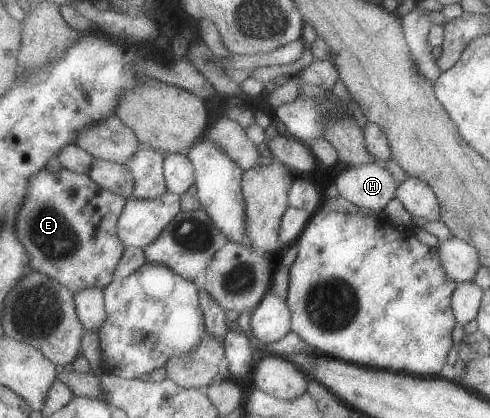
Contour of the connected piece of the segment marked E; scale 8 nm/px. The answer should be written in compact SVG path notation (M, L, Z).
M46 168L30 179L30 189L18 217L19 241L29 250L31 268L47 274L51 279L65 285L75 295L83 289L101 287L105 289L114 280L115 269L119 267L127 246L119 237L119 219L128 200L98 182L89 174L75 173L67 168L49 171Z

